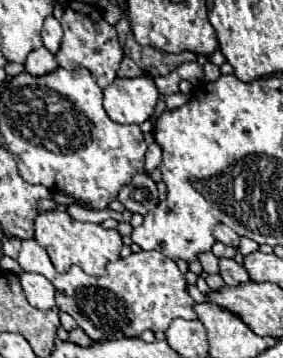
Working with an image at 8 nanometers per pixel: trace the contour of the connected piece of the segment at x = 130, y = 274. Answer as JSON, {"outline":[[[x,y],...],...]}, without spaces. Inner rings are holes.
{"outline":[[[30,238],[22,240],[18,264],[24,272],[38,272],[54,284],[58,308],[68,312],[92,340],[120,338],[120,336],[136,338],[144,330],[164,332],[174,318],[186,318],[186,320],[196,318],[194,312],[196,302],[186,290],[184,274],[180,272],[174,260],[158,252],[138,252],[130,254],[128,258],[110,262],[108,276],[88,276],[80,268],[72,268],[68,274],[58,274],[46,250],[38,242],[34,242],[34,238]]]}

